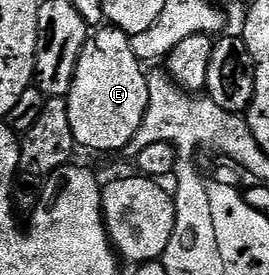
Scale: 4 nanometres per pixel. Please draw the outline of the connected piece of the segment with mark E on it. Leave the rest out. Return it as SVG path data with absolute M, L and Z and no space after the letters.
M103 26L88 39L75 66L66 97L74 143L95 152L119 152L134 141L149 102L147 72L133 54L131 37L119 28Z

